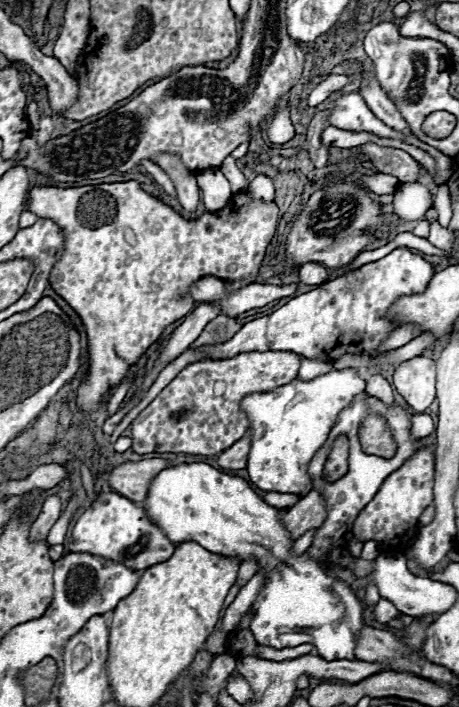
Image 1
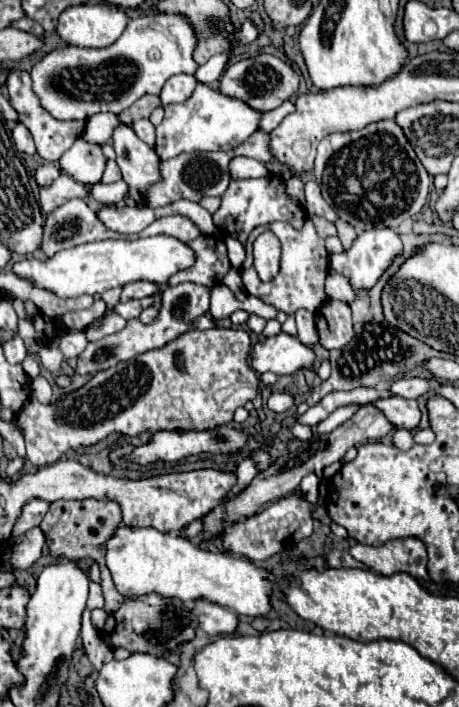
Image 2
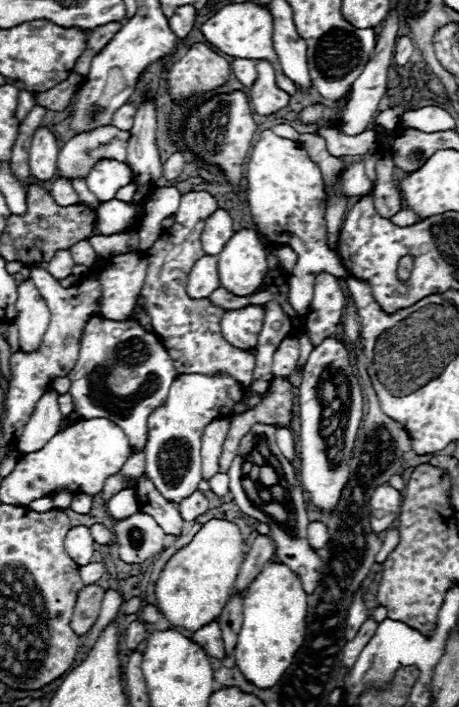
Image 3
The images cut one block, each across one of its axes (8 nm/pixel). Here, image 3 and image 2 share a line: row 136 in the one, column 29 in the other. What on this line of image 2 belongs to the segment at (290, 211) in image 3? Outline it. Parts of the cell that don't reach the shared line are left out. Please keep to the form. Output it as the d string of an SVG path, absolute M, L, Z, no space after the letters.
M152 236L152 238L138 238L138 240L102 240L102 242L88 242L82 246L74 246L68 250L56 252L52 258L38 260L26 258L12 266L12 272L18 278L30 280L34 286L56 294L58 298L78 298L82 294L102 294L108 288L118 288L128 282L148 280L158 286L164 286L168 278L192 266L194 254L188 246L176 238L168 236Z

